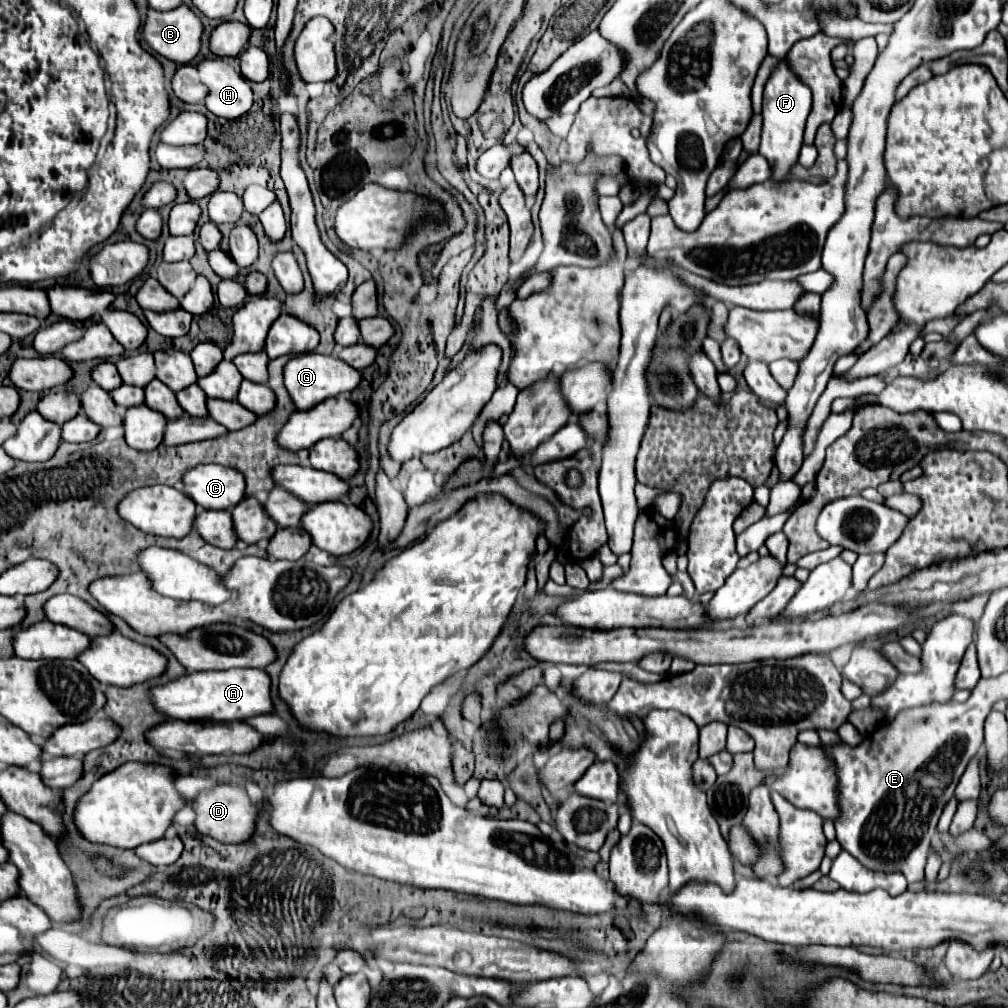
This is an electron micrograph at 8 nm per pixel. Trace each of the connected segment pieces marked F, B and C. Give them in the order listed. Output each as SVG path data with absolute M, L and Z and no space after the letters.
M786 57L780 59L766 81L764 87L764 103L762 103L762 143L760 143L760 155L764 155L772 165L772 179L784 181L786 173L790 171L790 165L796 163L798 151L802 147L802 135L804 135L804 123L812 109L812 91L806 83L800 81L800 77L790 69Z
M184 5L160 13L148 9L146 23L142 27L144 41L162 57L184 65L200 49L202 23L200 19Z
M198 465L182 475L184 493L202 509L230 509L244 497L244 479L222 465Z

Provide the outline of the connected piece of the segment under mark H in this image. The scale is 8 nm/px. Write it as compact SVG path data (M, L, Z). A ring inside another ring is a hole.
M204 59L196 69L200 81L208 87L204 105L210 113L224 119L238 119L252 107L252 89L234 67L222 59Z

